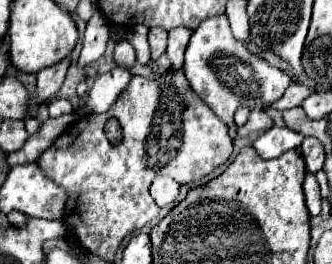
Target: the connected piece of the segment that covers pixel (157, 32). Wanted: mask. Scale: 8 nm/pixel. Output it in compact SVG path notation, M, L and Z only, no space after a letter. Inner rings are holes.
M153 27L149 31L149 45L151 45L151 59L159 59L167 47L167 31L161 27Z

